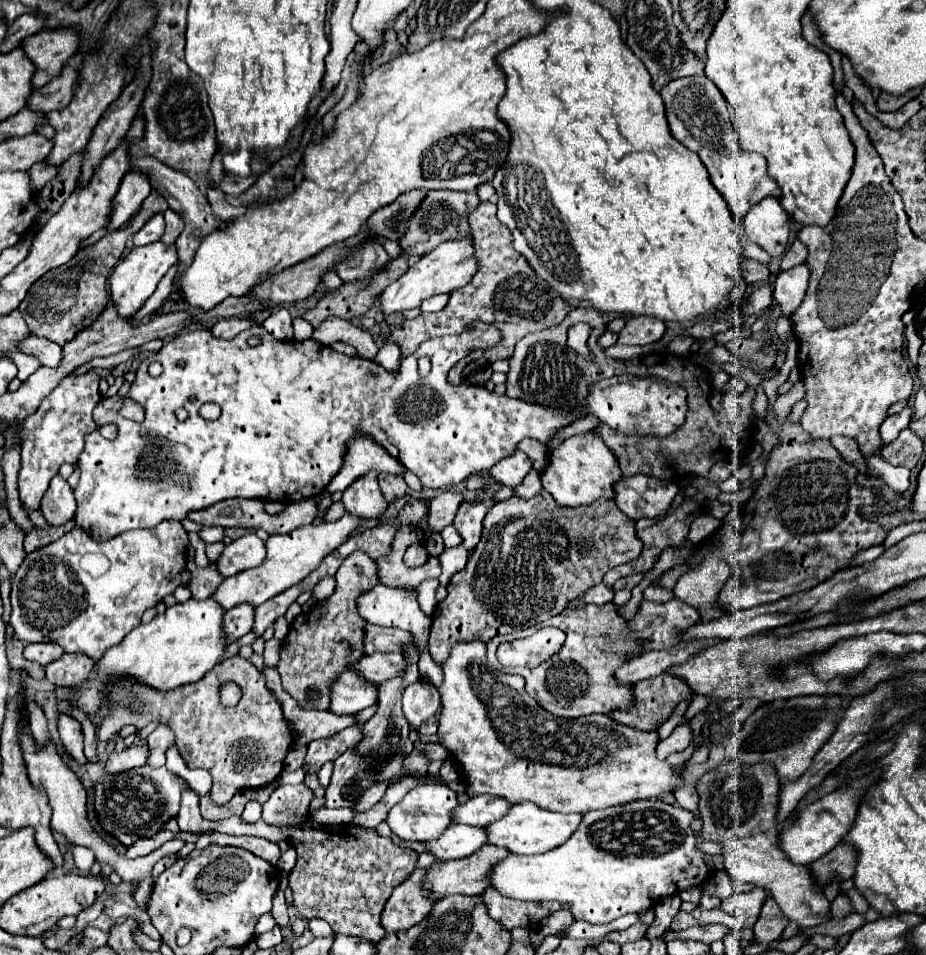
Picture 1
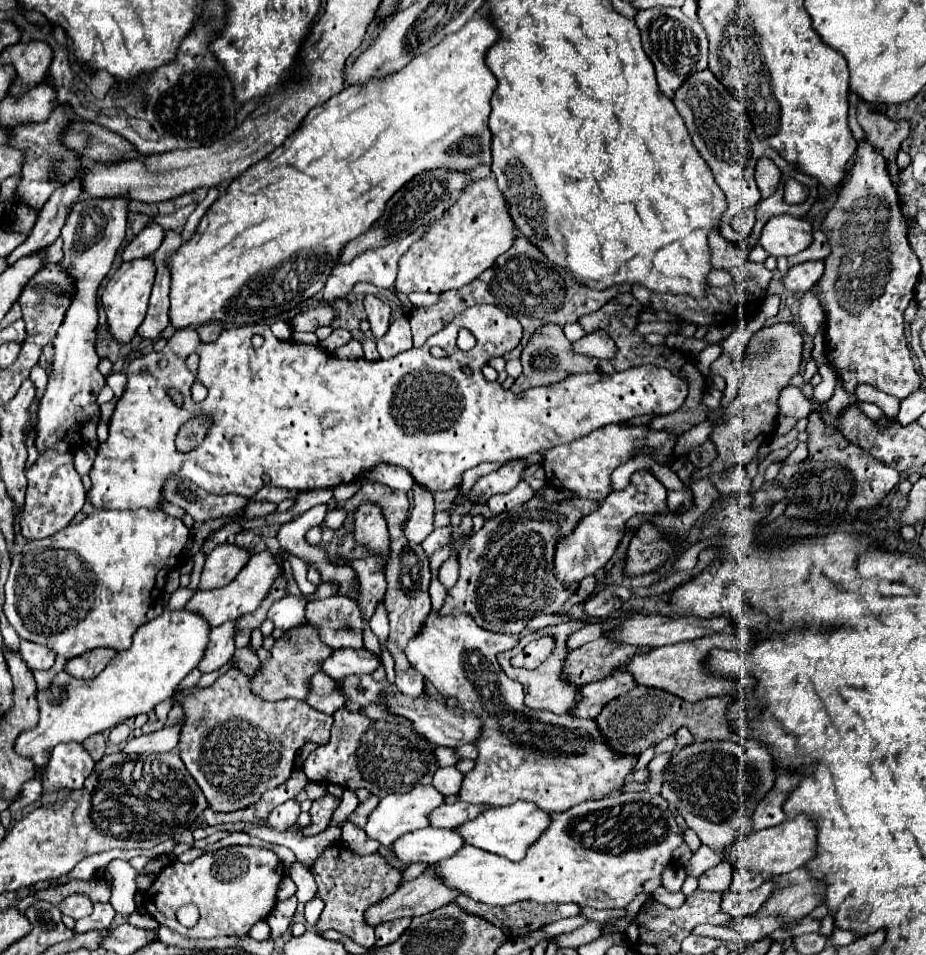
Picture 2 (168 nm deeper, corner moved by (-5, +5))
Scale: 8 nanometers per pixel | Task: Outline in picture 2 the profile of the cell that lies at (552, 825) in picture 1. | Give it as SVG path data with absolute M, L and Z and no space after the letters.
M515 802L507 808L487 808L477 818L457 826L455 832L463 838L465 844L519 862L527 852L527 846L531 846L531 842L535 842L535 838L539 838L539 834L547 828L547 822L551 822L551 816L543 814L543 810L535 810L531 802Z

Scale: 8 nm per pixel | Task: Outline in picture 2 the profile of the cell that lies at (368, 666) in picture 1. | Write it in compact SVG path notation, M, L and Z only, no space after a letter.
M339 648L321 662L321 668L327 676L339 680L347 674L371 674L379 664L381 662L367 650Z

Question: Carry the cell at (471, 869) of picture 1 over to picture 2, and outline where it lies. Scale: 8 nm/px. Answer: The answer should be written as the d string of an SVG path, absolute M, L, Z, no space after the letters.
M421 874L419 878L399 886L395 890L395 894L389 894L387 898L383 898L381 902L373 904L367 908L365 912L365 924L367 926L379 926L397 918L415 918L415 916L423 916L427 912L433 912L441 906L451 904L457 898L457 894L453 890L447 890L447 886L443 886L443 882L439 882L439 878L431 878L431 874Z

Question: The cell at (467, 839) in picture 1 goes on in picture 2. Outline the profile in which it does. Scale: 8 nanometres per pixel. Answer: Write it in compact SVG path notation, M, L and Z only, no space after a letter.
M423 828L415 832L407 832L401 838L397 838L391 844L391 852L397 860L403 864L415 864L415 862L439 862L443 858L449 858L463 846L459 834L453 830L435 830L435 828Z

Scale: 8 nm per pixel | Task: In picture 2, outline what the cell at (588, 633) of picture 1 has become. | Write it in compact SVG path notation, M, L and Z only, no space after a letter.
M563 622L559 626L547 626L545 628L545 636L555 636L555 648L551 652L551 656L535 670L519 670L519 668L513 668L509 658L507 658L507 652L501 652L497 654L497 660L503 668L503 672L521 682L523 684L523 692L525 692L525 706L531 708L531 710L547 710L547 712L553 712L553 714L567 714L571 702L575 702L575 698L579 698L577 690L573 686L567 686L567 682L559 682L559 666L563 666L563 658L567 658L567 646L565 646L565 640L571 632L579 630L583 624L581 622Z

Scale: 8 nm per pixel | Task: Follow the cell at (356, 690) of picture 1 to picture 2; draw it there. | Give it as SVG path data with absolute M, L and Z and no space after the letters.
M315 672L311 676L311 682L309 682L309 694L305 698L305 702L315 708L317 712L323 712L323 714L333 714L339 706L345 706L343 698L339 698L339 694L335 694L335 690L331 690L331 684L335 686L335 680L333 678L327 678L327 674L323 672Z

